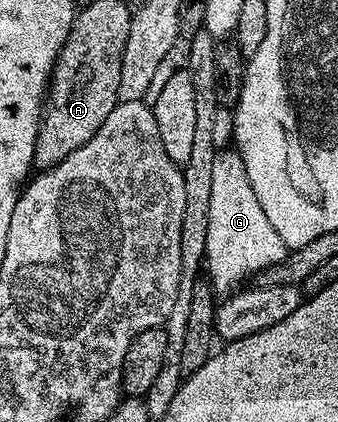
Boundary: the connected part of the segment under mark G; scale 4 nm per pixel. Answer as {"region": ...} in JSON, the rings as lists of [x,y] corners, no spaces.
{"region":[[[222,149],[218,153],[211,173],[211,212],[207,220],[205,266],[207,274],[209,270],[207,278],[213,290],[220,292],[225,286],[225,254],[253,254],[254,271],[260,272],[282,262],[287,253],[287,247],[283,244],[283,240],[279,240],[279,232],[275,232],[275,228],[271,228],[271,220],[267,220],[267,215],[255,196],[255,188],[251,188],[251,180],[247,180],[247,168],[236,149]]]}

